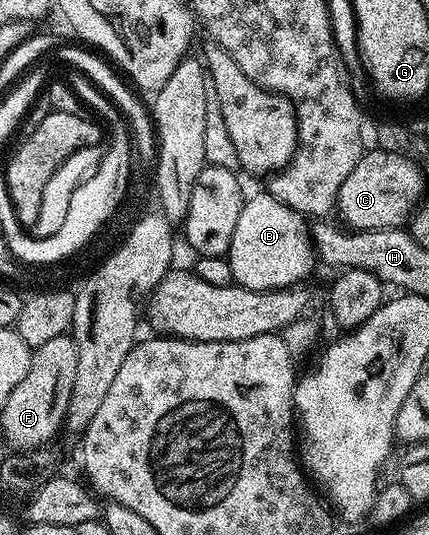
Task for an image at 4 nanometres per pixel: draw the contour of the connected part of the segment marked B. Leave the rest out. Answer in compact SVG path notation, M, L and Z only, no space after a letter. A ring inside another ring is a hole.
M269 193L254 195L251 199L249 196L243 202L228 258L234 283L253 291L275 291L301 284L316 264L307 220Z

